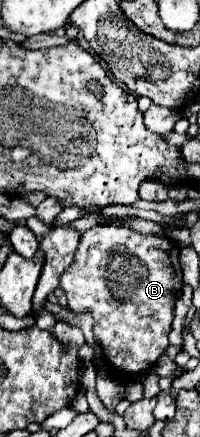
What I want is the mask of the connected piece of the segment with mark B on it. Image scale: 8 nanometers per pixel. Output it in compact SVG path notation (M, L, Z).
M104 224L104 226L96 226L88 232L82 234L80 238L80 244L78 244L78 250L74 254L74 262L64 270L64 274L60 276L60 288L64 290L66 298L68 298L68 308L70 310L76 310L76 312L82 312L82 310L90 310L94 314L94 336L100 340L100 346L106 348L106 350L112 350L112 348L122 348L124 354L131 354L133 360L138 363L143 363L146 368L143 368L140 373L143 373L151 369L158 361L159 354L164 354L166 348L170 346L168 342L168 334L170 334L170 328L172 328L172 318L174 318L174 302L176 302L176 294L180 292L182 288L182 272L180 272L180 264L178 264L178 246L164 238L164 236L144 236L144 234L138 234L130 228L118 228L118 226L110 226L110 224Z

